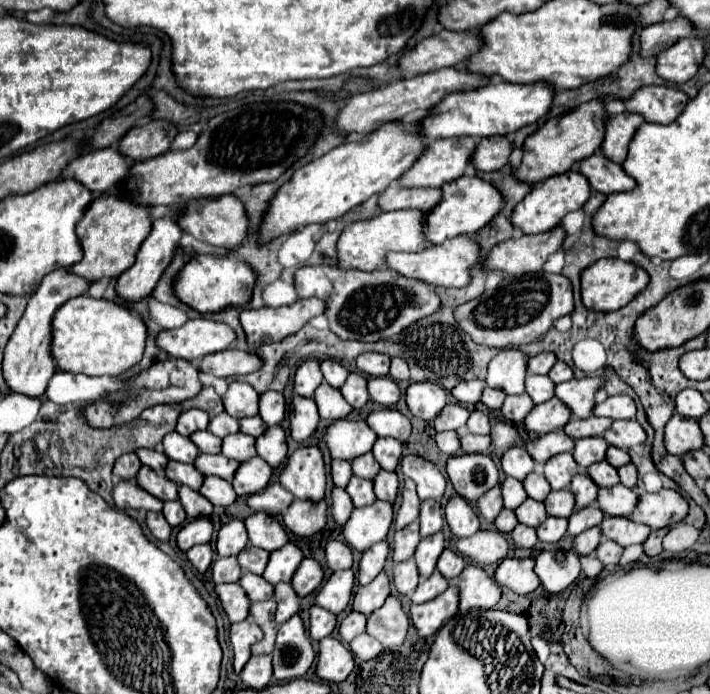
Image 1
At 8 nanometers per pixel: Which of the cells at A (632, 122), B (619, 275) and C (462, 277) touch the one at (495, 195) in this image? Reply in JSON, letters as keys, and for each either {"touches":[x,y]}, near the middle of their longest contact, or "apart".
{"A":"apart","B":"apart","C":{"touches":[451,237]}}

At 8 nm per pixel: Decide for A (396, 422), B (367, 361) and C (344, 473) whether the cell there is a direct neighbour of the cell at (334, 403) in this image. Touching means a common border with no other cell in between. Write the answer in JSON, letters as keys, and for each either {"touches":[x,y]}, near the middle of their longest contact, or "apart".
{"A":"apart","B":"apart","C":"apart"}

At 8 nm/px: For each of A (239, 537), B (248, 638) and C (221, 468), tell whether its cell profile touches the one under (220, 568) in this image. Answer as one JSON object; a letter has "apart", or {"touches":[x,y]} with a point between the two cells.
{"A":{"touches":[228,555]},"B":"apart","C":"apart"}

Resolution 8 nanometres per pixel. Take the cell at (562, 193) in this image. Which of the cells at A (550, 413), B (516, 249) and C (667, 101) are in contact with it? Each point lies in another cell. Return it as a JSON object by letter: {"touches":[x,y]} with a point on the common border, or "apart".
{"A":"apart","B":{"touches":[539,232]},"C":"apart"}

